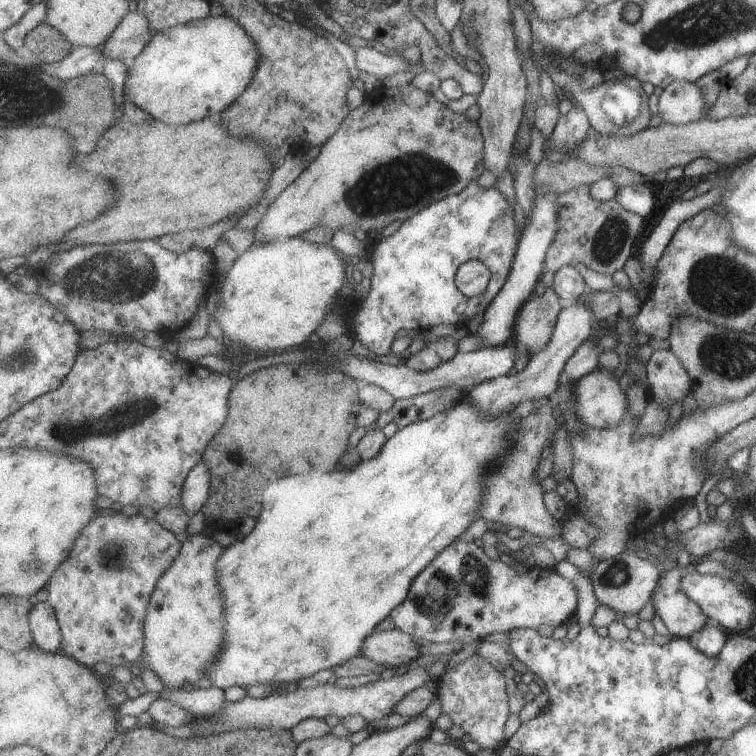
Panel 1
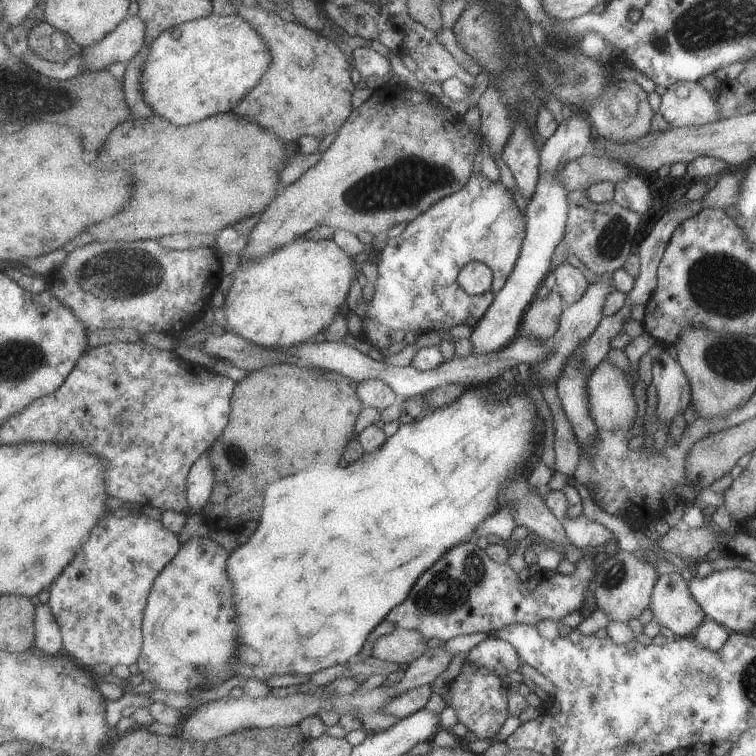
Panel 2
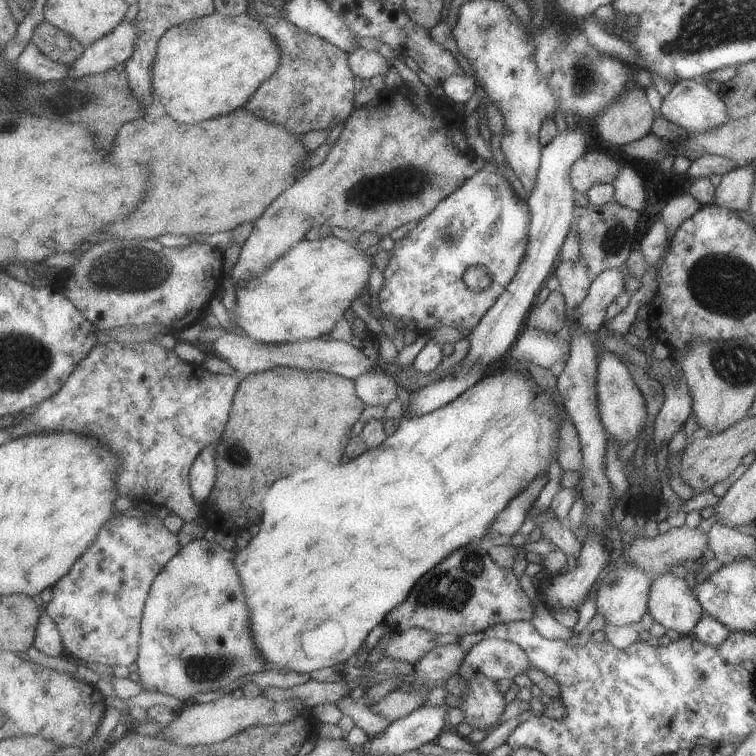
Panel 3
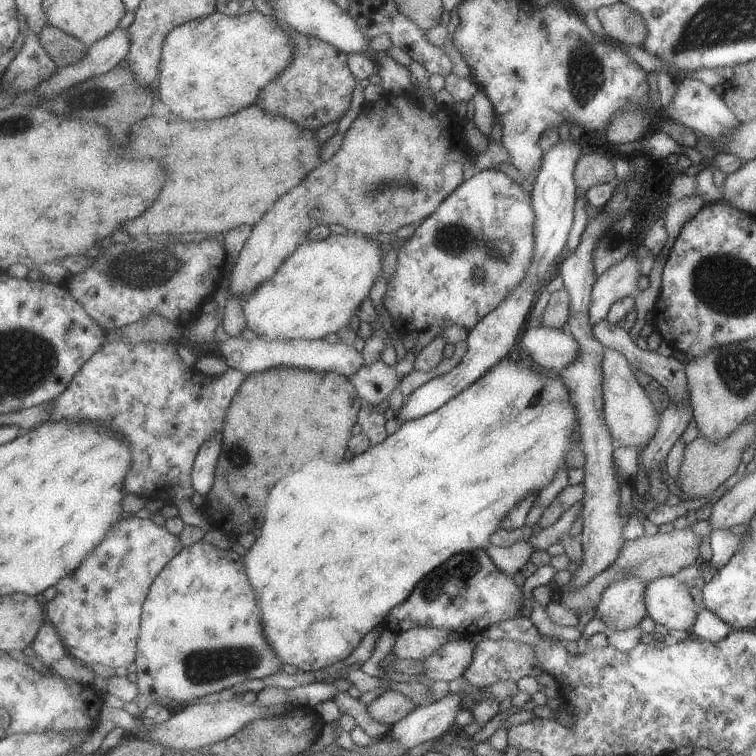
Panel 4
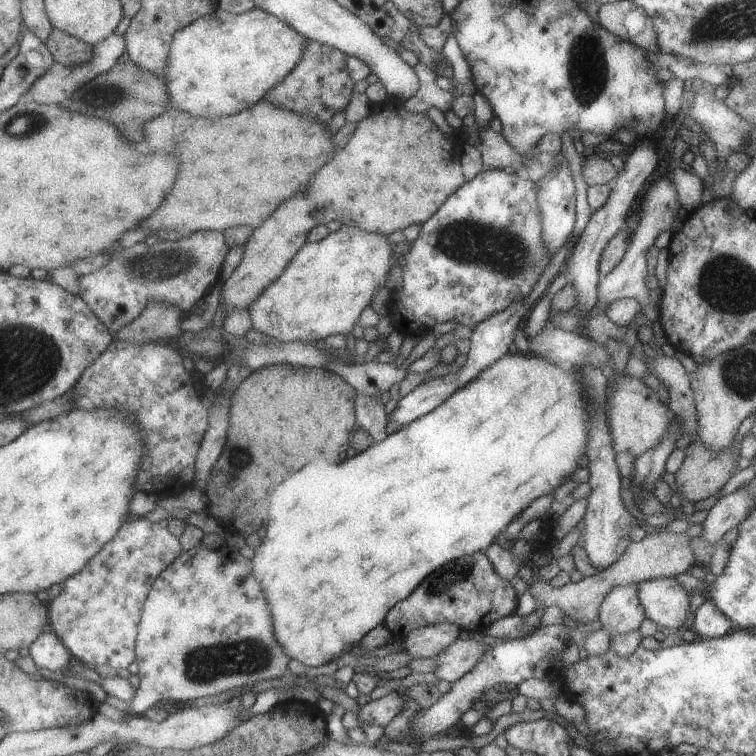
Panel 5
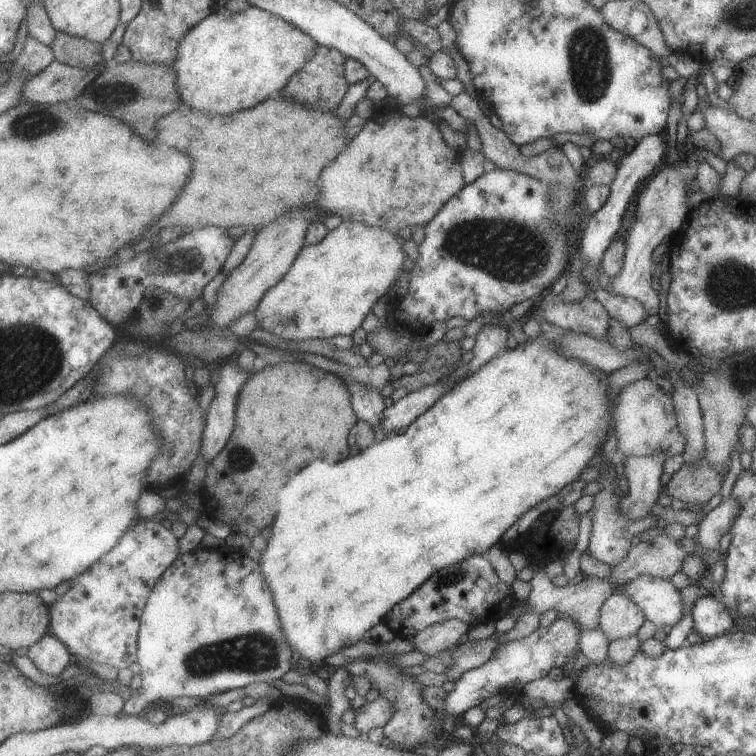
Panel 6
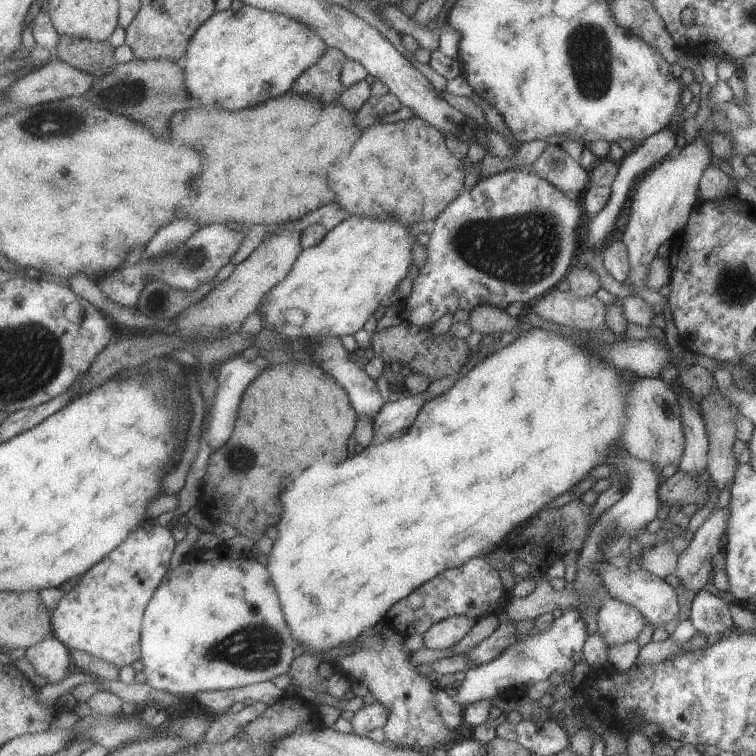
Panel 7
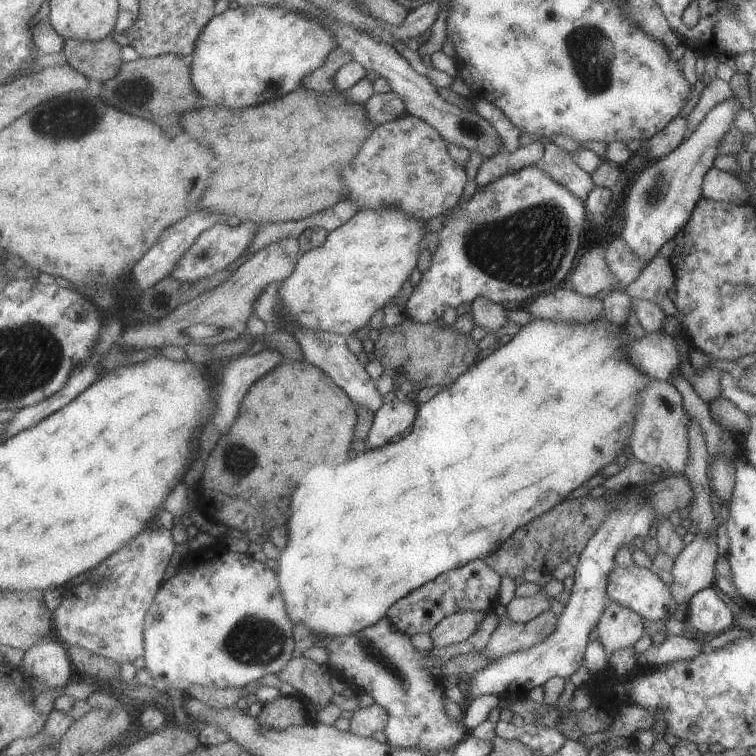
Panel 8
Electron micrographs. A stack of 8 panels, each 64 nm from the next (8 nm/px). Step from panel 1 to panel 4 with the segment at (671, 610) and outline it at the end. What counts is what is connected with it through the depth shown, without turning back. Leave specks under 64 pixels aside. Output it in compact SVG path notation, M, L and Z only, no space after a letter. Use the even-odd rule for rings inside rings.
M674 575L647 582L643 590L647 615L668 630L690 633L698 608L689 588L689 582L682 582Z

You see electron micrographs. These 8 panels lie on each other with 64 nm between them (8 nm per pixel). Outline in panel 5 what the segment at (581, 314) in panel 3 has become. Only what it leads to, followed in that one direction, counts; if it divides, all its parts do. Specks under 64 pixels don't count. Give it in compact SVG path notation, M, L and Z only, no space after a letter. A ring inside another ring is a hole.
M666 175L656 180L645 193L640 205L640 220L636 229L630 234L629 245L622 260L616 268L607 275L600 276L597 286L598 302L596 306L605 312L605 308L618 299L636 299L643 308L643 313L650 316L653 321L659 320L660 308L656 301L650 297L651 290L646 286L646 276L649 272L648 251L656 244L659 234L670 231L672 224L679 220L679 212L682 209L678 191L674 181Z

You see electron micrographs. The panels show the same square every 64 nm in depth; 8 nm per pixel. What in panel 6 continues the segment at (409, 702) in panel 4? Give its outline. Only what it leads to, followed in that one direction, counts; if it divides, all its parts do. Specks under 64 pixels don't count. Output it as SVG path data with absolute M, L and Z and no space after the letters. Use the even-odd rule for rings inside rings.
M380 697L376 702L368 702L356 711L355 725L364 736L368 737L371 730L388 726L396 712L395 704L390 699Z

